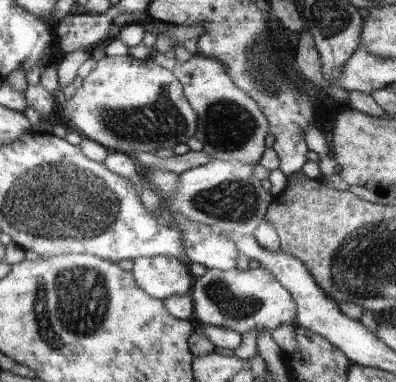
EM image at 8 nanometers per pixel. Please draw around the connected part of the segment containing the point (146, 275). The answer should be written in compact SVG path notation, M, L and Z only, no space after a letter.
M167 255L138 257L134 259L131 272L140 290L148 293L153 299L160 299L162 301L170 299L172 295L189 293L192 282L195 279L185 260Z

